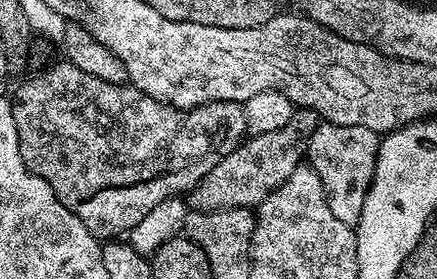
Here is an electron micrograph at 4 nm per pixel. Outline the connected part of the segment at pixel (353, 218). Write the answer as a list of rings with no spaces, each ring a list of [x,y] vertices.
[[[323,122],[308,140],[306,161],[317,172],[329,208],[333,208],[333,216],[337,216],[341,224],[352,228],[359,224],[361,208],[365,208],[365,196],[373,180],[380,141],[380,135],[369,128],[332,122]]]

